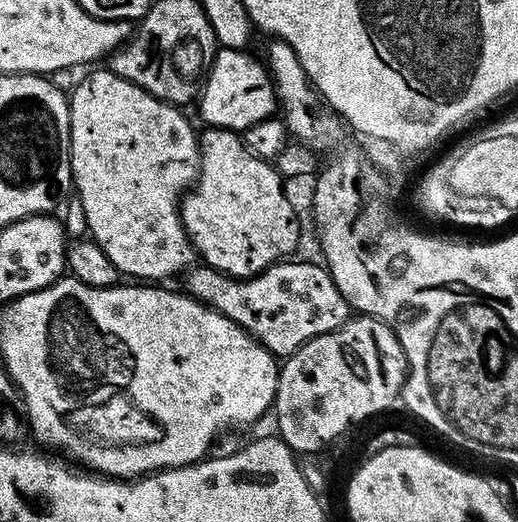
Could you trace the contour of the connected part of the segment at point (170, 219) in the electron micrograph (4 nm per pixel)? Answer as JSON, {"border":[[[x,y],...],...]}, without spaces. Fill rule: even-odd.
{"border":[[[101,68],[101,70],[94,71],[93,74],[86,75],[85,78],[77,84],[76,91],[71,91],[70,105],[68,111],[70,112],[70,136],[72,137],[72,184],[74,187],[74,194],[77,194],[77,196],[80,197],[80,206],[82,209],[84,209],[84,222],[86,225],[88,225],[89,232],[87,233],[90,235],[92,241],[96,242],[97,245],[100,246],[102,252],[104,252],[106,256],[109,257],[109,260],[111,260],[113,264],[115,264],[121,275],[126,276],[126,274],[129,274],[129,276],[132,277],[129,279],[132,280],[160,280],[156,278],[164,278],[167,276],[167,274],[176,274],[179,272],[179,270],[181,270],[181,272],[187,271],[189,267],[193,265],[194,262],[194,247],[192,245],[191,240],[188,239],[187,232],[185,232],[184,230],[184,223],[180,220],[180,208],[178,205],[178,201],[181,199],[182,189],[180,190],[179,184],[176,183],[175,164],[172,162],[159,162],[159,158],[160,154],[189,154],[189,156],[192,157],[192,160],[199,159],[200,143],[198,141],[197,131],[192,131],[191,124],[188,123],[182,115],[180,115],[183,113],[181,113],[181,111],[177,109],[177,107],[173,106],[172,103],[164,102],[161,98],[155,98],[153,94],[151,94],[150,92],[146,92],[144,89],[142,89],[137,82],[131,82],[130,80],[126,80],[122,76],[118,76],[117,74],[112,73],[112,71],[107,68]]]}

